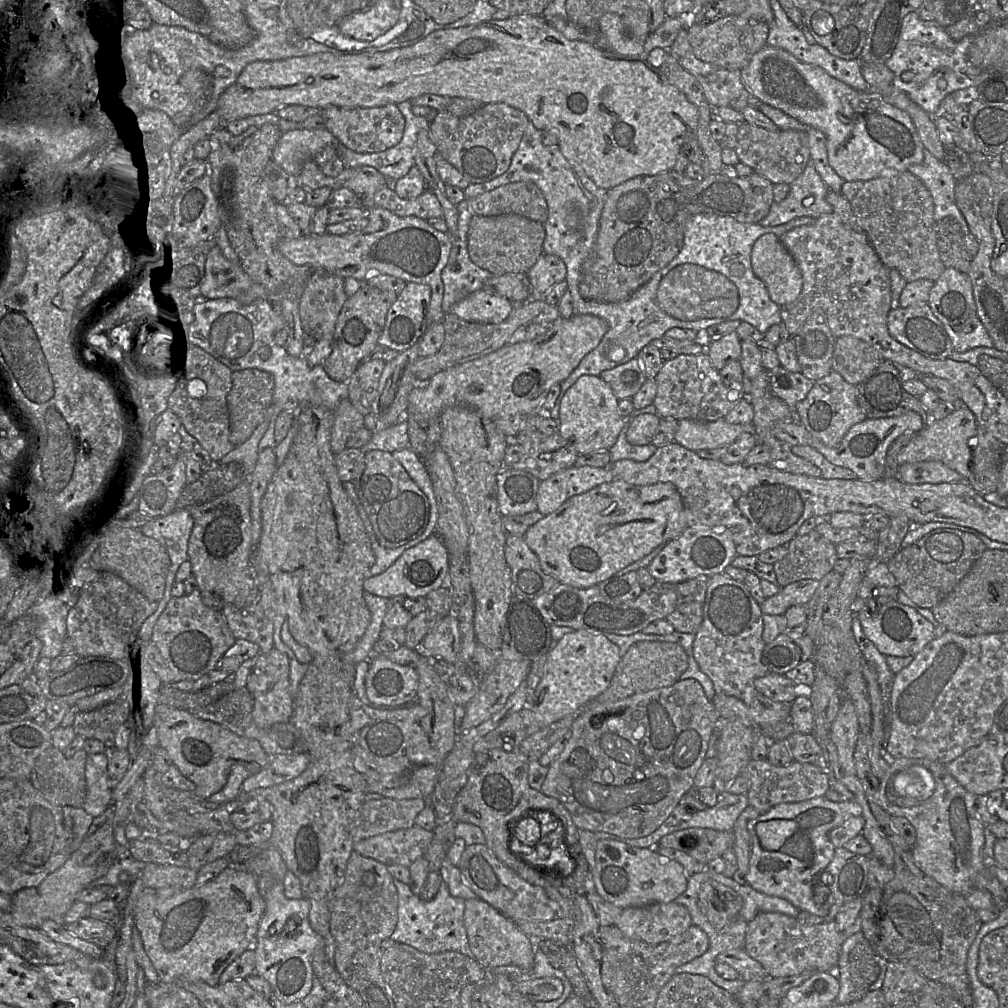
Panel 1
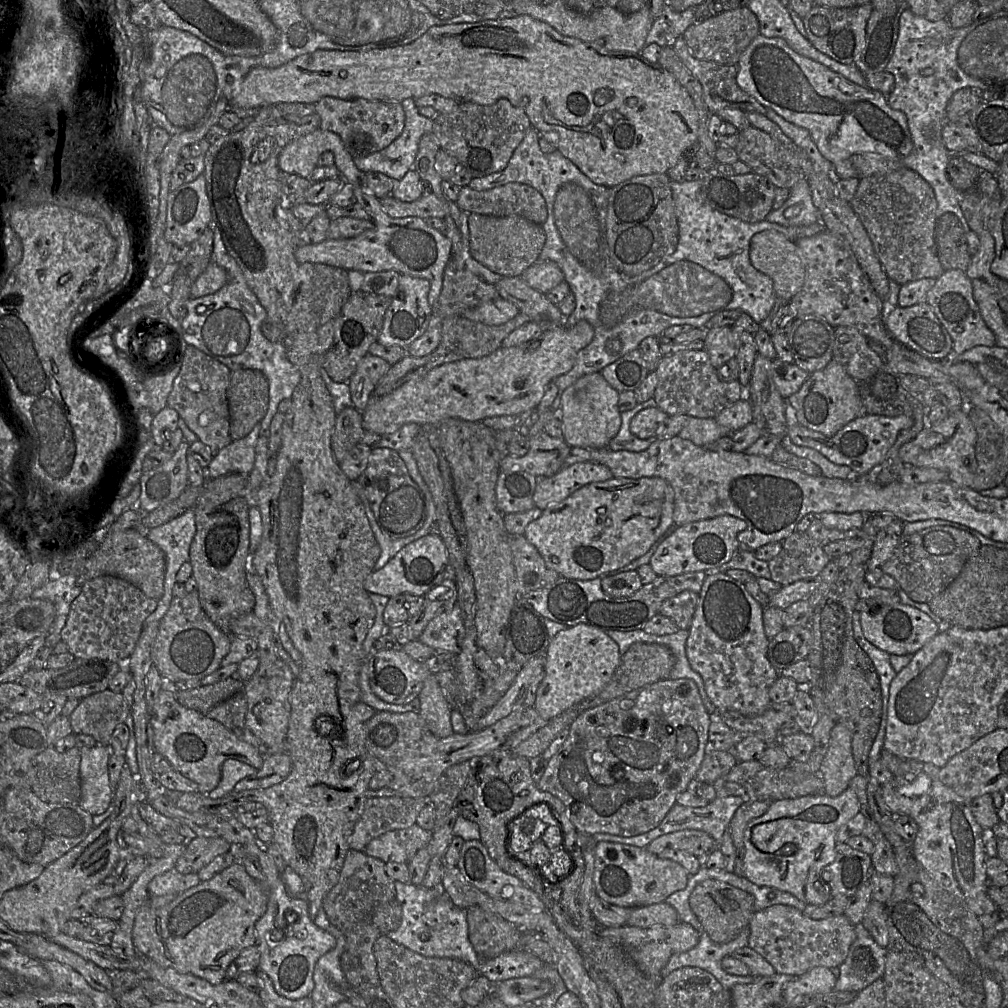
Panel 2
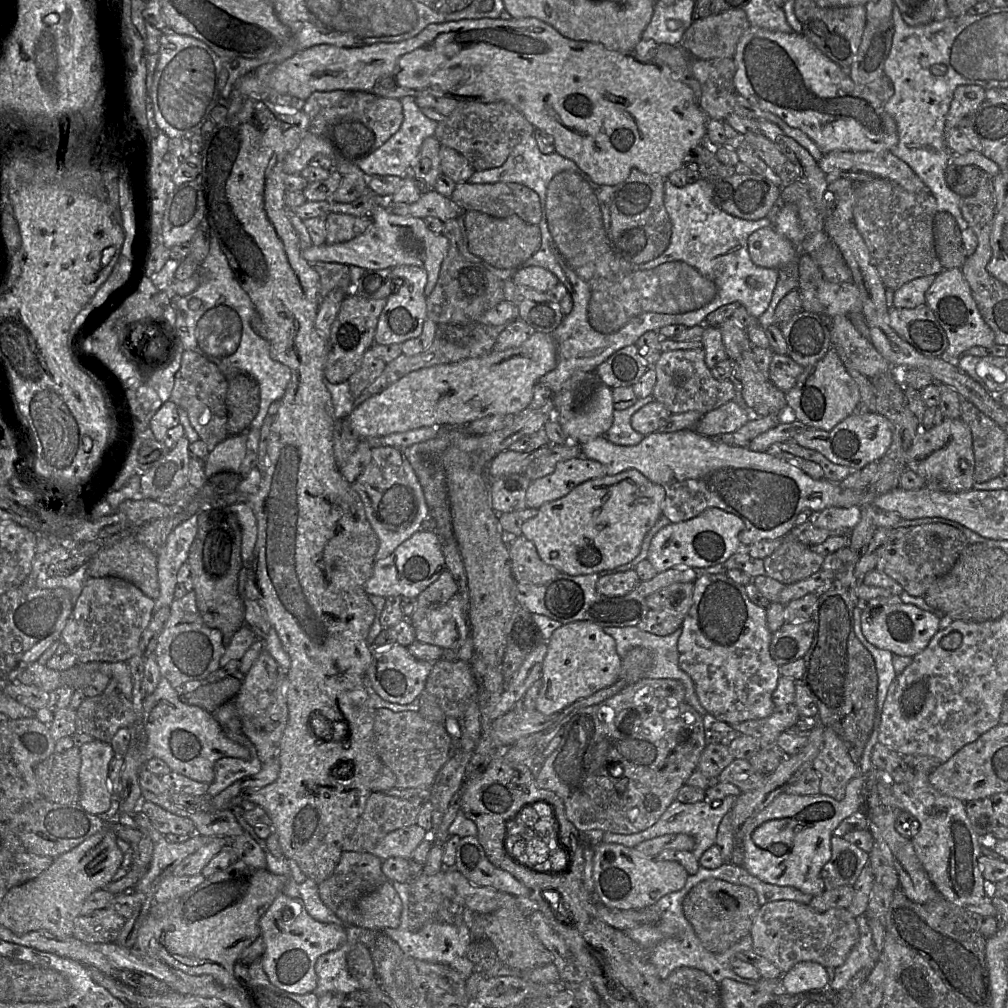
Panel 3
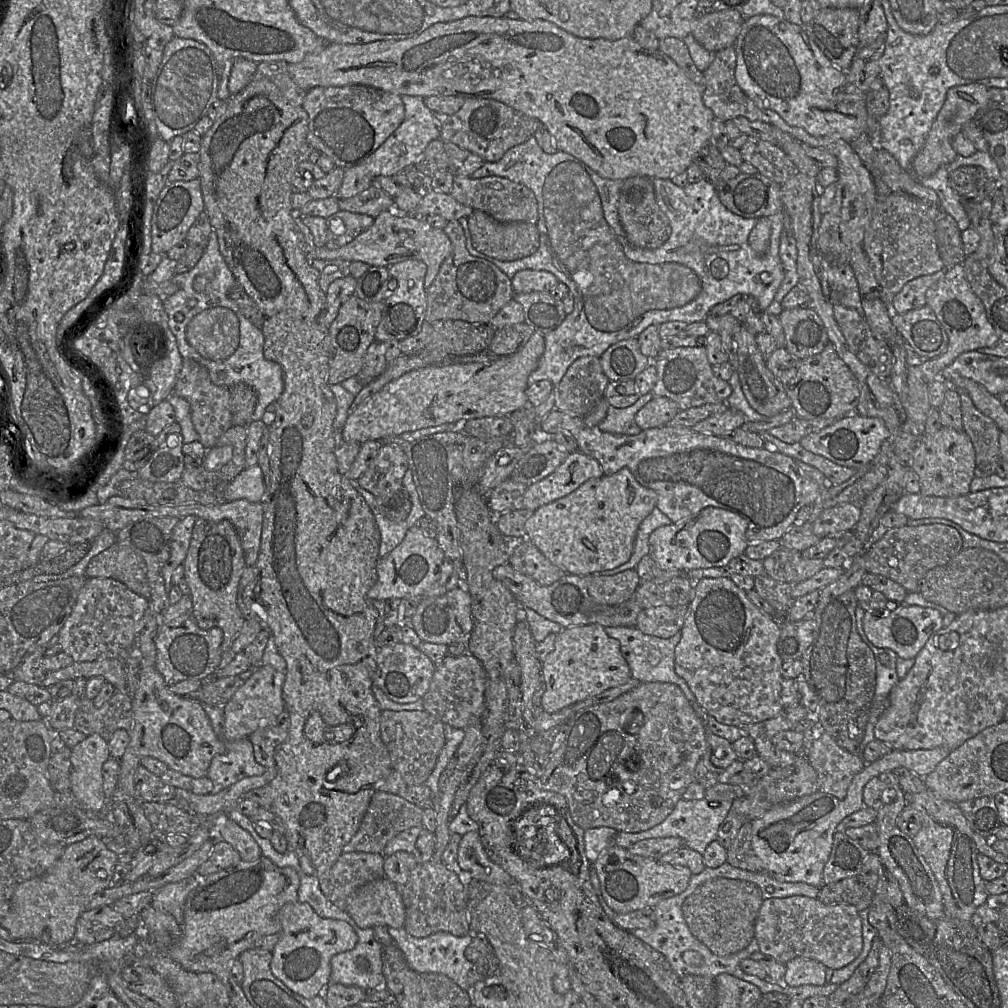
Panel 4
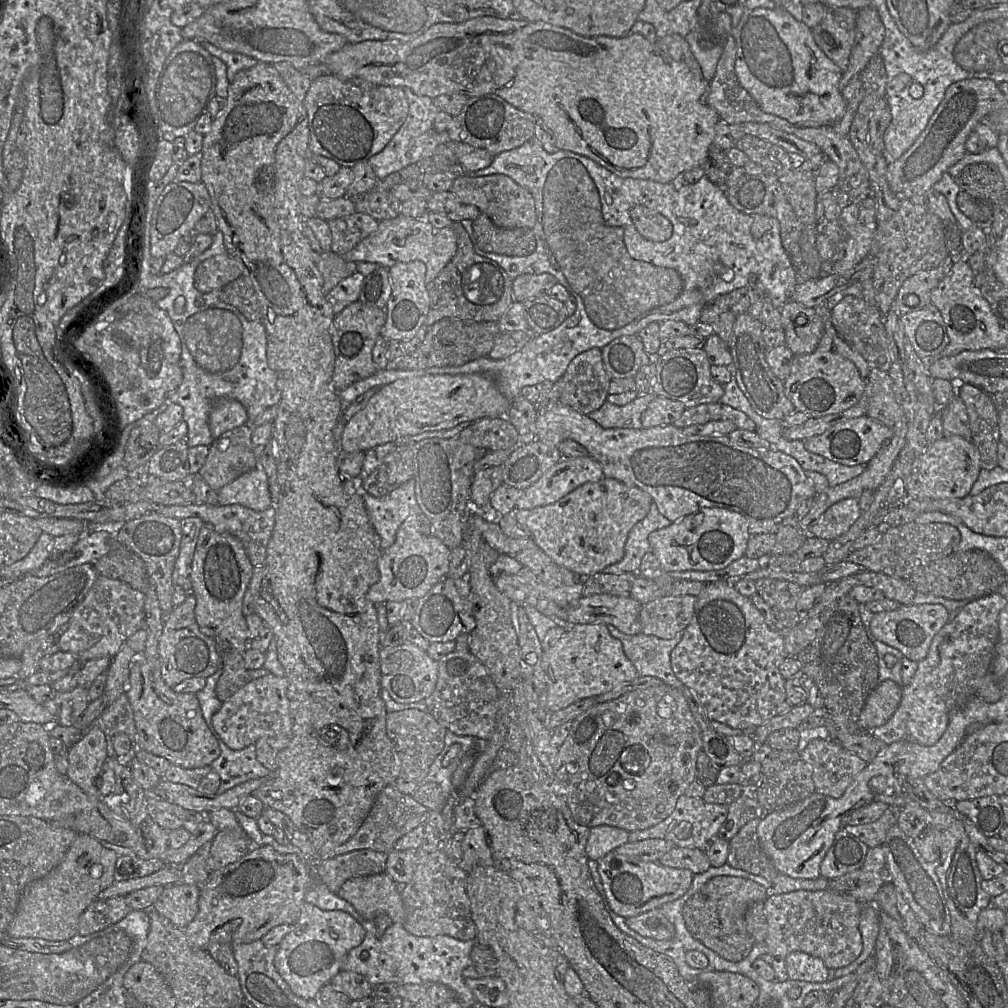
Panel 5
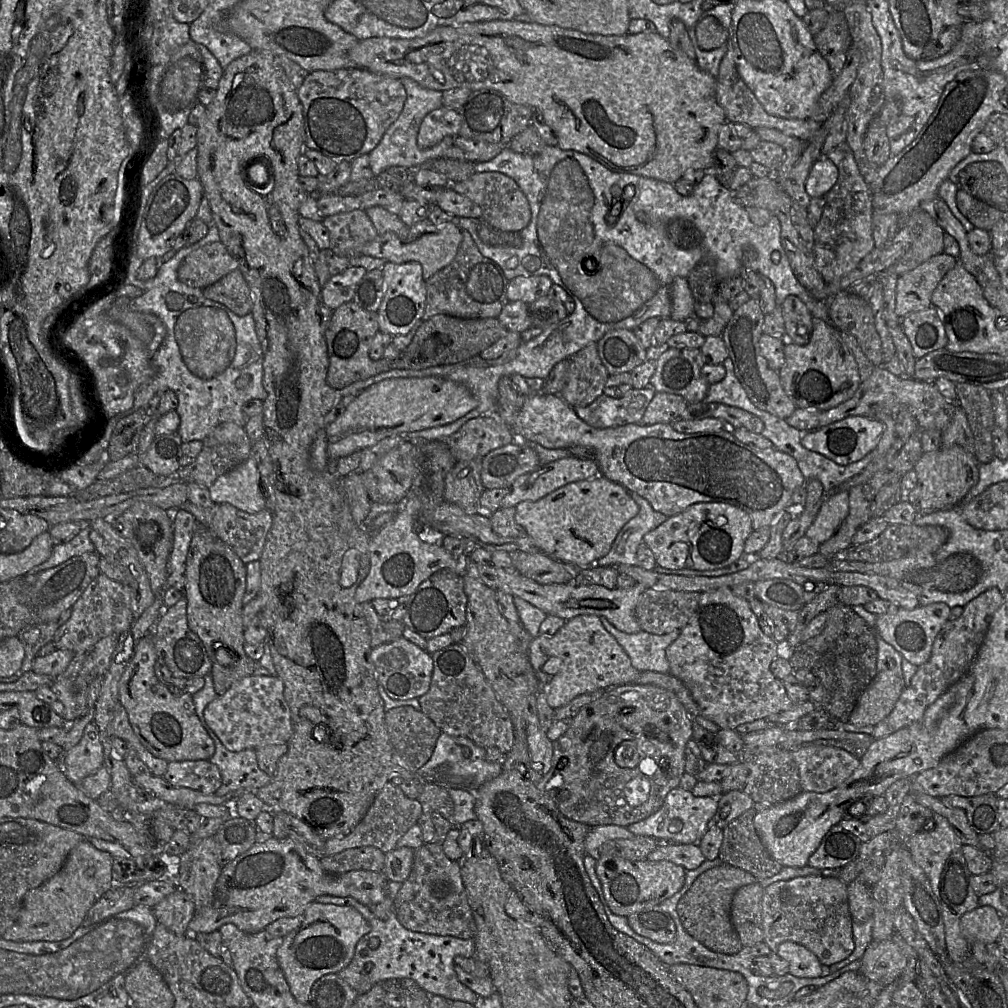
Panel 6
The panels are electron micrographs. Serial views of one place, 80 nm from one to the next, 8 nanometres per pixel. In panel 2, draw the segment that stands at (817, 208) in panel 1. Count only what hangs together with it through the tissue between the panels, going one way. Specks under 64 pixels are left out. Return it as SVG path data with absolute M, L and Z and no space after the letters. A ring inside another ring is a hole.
M800 179L790 189L786 202L779 209L772 210L765 220L786 227L810 226L820 222L820 213L812 202L807 180Z

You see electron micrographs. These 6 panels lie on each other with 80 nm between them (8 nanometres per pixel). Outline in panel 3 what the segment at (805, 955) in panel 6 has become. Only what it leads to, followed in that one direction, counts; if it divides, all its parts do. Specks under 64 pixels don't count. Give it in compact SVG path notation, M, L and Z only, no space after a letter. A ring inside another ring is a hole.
M804 961L782 974L782 990L789 994L821 992L829 986L827 969L819 963Z

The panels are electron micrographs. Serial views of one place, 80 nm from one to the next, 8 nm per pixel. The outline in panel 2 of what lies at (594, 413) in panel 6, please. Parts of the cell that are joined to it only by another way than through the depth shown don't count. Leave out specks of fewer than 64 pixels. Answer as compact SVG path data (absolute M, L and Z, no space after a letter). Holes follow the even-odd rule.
M654 398L645 402L637 403L637 405L627 411L621 412L621 427L618 433L610 440L608 448L613 451L628 450L641 452L646 450L654 439L641 439L633 435L630 431L630 423L632 418L642 409L657 406Z

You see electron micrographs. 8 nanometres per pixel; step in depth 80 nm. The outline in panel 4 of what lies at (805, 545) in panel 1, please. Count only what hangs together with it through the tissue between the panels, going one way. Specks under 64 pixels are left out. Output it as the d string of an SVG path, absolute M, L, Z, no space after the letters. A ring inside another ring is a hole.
M780 547L763 560L765 574L777 582L795 585L824 568L823 559L806 559L801 552Z

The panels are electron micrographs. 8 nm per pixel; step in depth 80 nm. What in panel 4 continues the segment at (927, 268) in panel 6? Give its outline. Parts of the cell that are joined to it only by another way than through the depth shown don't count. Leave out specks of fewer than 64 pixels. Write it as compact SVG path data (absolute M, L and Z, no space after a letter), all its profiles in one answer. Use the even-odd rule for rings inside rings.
M946 268L929 275L919 276L908 283L894 296L892 308L896 314L918 309L927 304L926 292L941 277Z

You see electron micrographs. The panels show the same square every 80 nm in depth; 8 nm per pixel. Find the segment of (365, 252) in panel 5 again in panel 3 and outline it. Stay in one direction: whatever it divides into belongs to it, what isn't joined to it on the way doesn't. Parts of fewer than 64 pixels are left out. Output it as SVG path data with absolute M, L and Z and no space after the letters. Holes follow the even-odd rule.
M387 204L374 206L372 225L352 240L316 246L303 250L302 255L308 262L336 262L359 266L363 269L386 269L400 265L413 265L426 270L427 283L424 289L428 297L433 291L440 274L441 265L449 250L449 240L442 234L433 232L422 218L393 214Z

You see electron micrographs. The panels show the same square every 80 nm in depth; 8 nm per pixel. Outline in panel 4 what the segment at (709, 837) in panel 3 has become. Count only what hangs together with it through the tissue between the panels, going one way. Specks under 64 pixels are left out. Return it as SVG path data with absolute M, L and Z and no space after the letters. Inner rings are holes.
M681 798L672 812L661 823L641 832L618 832L613 844L627 849L634 843L644 839L677 837L683 841L684 846L703 854L707 846L717 840L718 829L726 818L732 803L733 800L709 803L704 798L700 800L685 800Z

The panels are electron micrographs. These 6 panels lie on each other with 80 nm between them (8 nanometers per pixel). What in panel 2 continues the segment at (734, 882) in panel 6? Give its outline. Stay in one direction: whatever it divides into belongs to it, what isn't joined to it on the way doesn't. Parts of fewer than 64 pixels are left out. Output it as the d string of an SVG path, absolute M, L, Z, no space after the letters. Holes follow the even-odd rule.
M718 880L700 882L689 897L689 905L709 938L717 944L725 944L736 938L745 927L749 927L755 913L751 894Z

